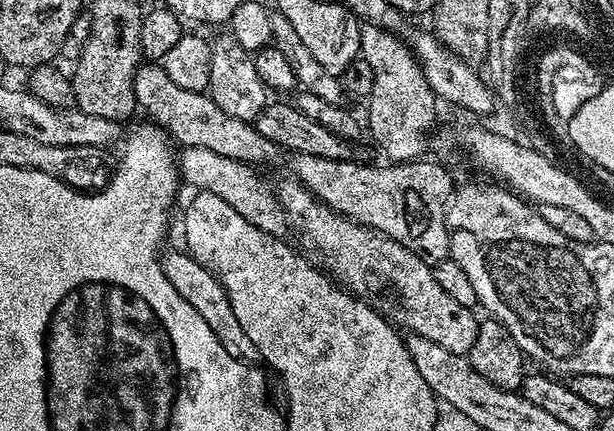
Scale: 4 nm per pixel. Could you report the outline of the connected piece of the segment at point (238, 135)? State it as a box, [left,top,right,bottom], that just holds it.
[134,61,284,165]

